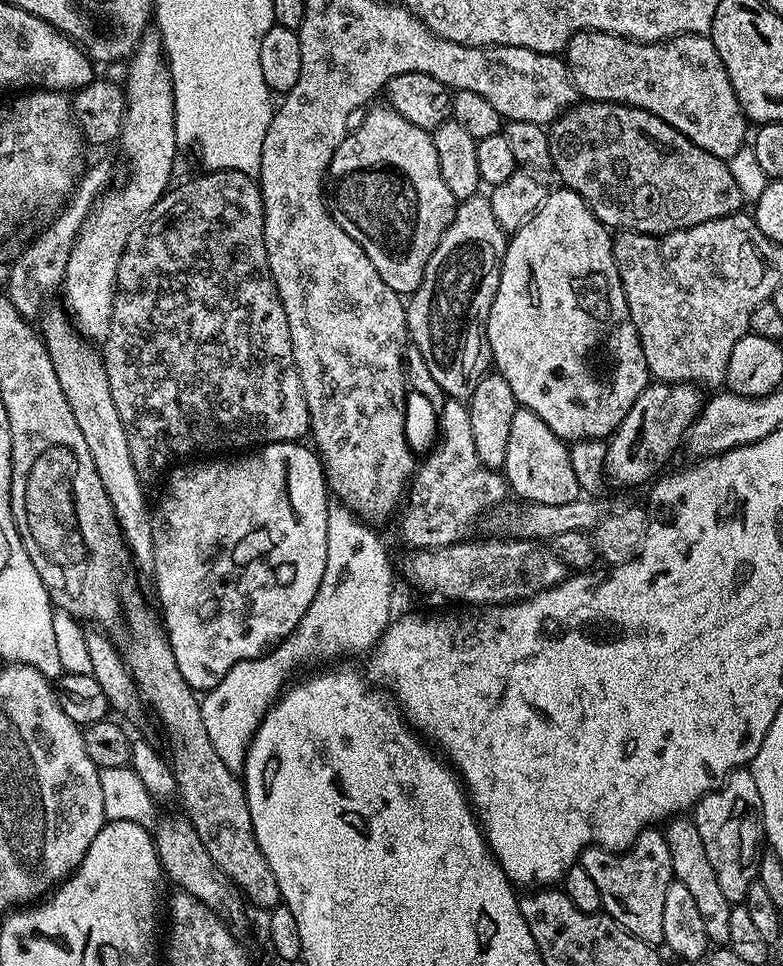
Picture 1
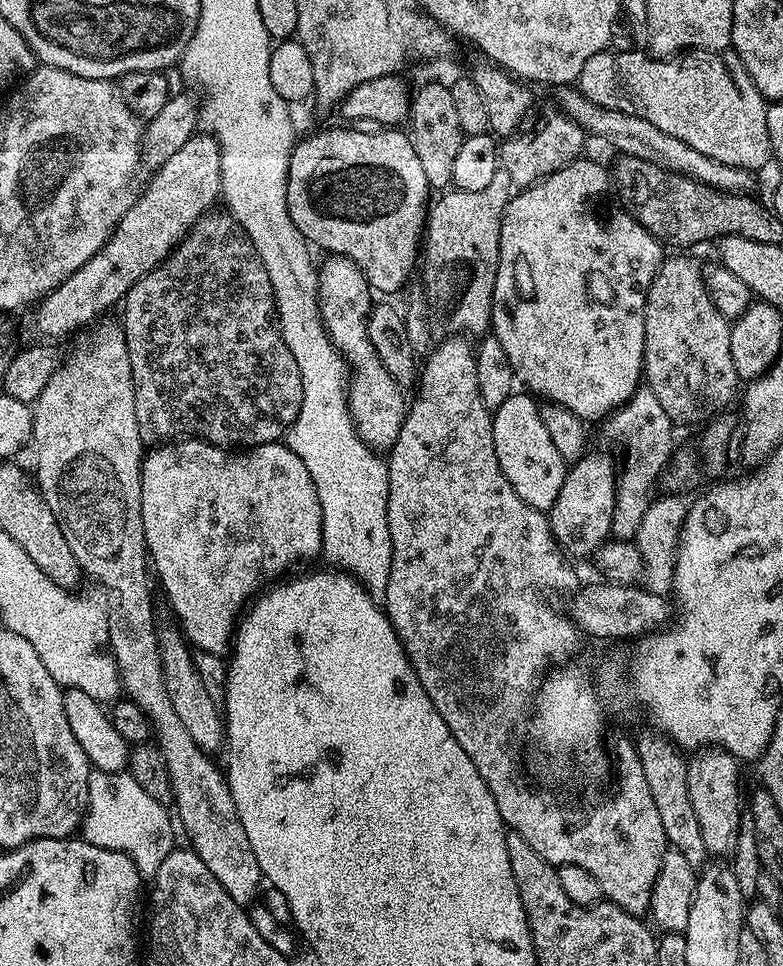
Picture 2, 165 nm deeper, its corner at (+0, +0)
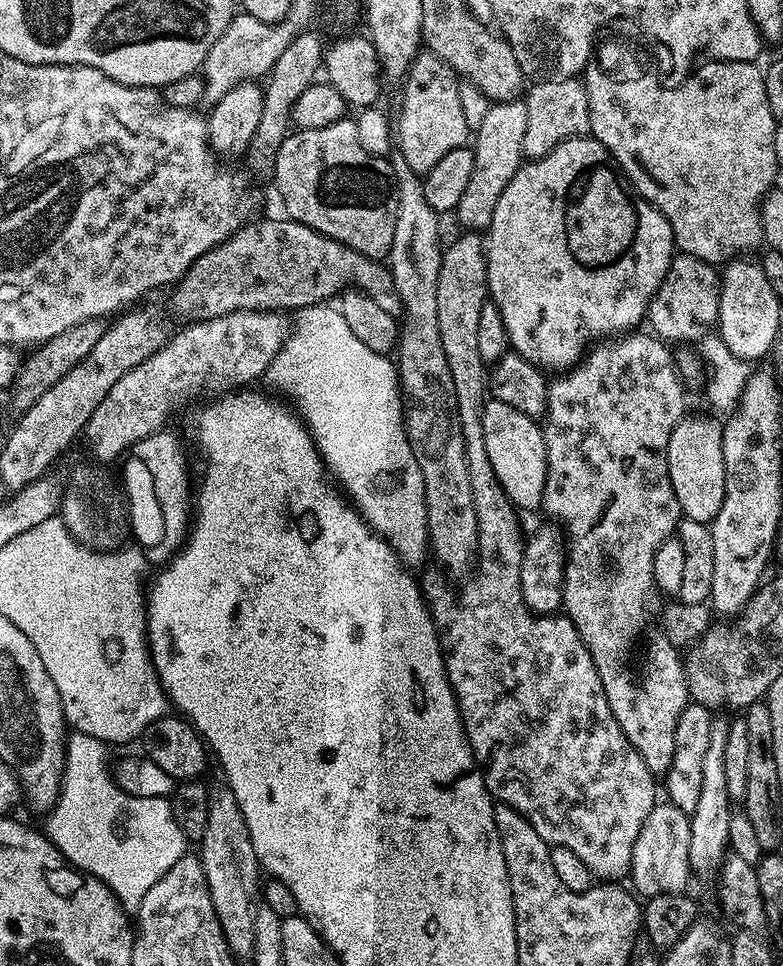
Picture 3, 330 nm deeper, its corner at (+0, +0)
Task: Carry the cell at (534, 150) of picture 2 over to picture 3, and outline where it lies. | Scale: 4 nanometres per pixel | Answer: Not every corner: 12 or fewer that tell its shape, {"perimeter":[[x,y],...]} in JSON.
{"perimeter":[[583,79],[527,89],[525,157],[592,131]]}

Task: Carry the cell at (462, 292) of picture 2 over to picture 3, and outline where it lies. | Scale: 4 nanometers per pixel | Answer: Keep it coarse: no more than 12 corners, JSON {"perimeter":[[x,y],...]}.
{"perimeter":[[523,99],[493,102],[454,216],[486,230],[526,157]]}

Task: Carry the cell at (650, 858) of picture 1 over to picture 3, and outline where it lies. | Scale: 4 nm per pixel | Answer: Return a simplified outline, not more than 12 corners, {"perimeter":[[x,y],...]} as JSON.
{"perimeter":[[443,249],[438,334],[476,577],[422,576],[488,793],[593,877],[631,873],[657,777],[525,533],[482,430],[488,254]]}

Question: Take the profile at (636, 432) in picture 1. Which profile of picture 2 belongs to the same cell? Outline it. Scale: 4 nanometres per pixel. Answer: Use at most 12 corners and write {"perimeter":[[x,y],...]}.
{"perimeter":[[606,453],[565,471],[550,519],[569,557],[612,536],[617,479]]}

